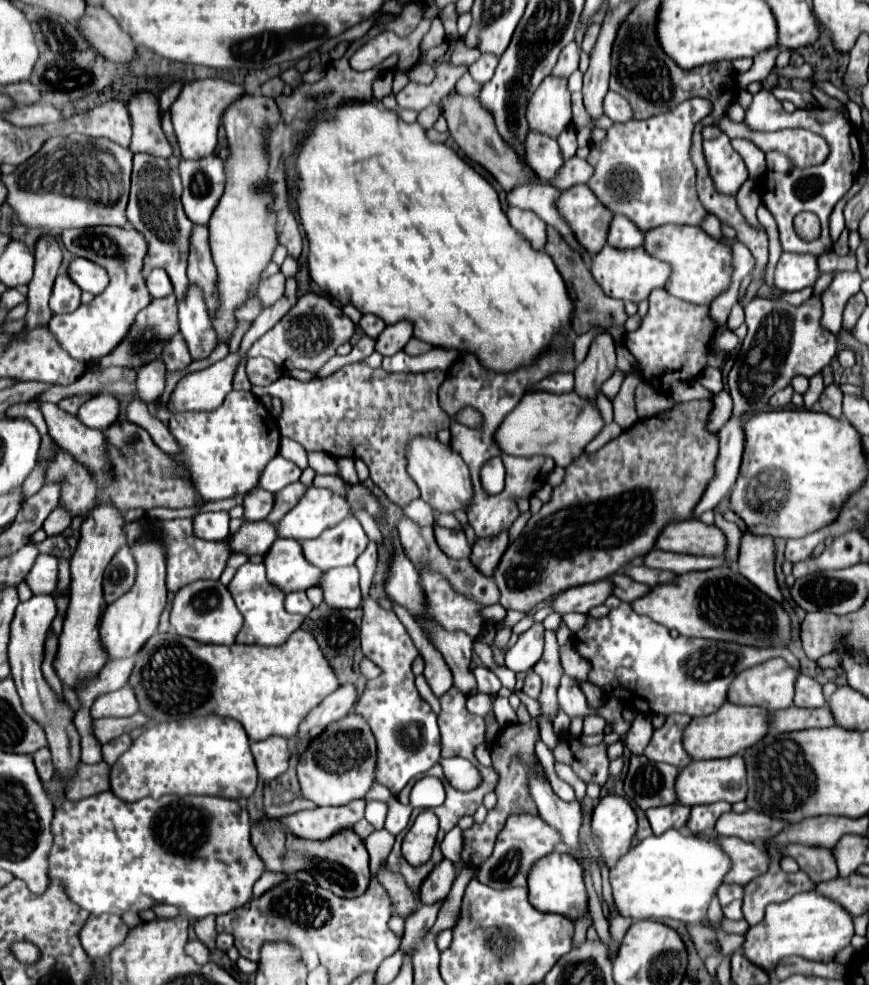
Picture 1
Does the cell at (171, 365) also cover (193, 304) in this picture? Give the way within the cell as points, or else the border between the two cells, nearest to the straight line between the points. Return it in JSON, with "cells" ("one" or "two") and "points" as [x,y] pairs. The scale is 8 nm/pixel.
{"cells":"two","points":[[179,331],[182,333],[182,336],[184,337],[185,343],[187,344],[188,350],[190,351],[190,356],[193,358],[193,360]]}

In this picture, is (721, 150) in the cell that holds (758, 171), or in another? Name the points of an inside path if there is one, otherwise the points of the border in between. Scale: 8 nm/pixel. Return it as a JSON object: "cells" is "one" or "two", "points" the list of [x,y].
{"cells":"two","points":[[731,139],[731,145],[734,147],[734,150],[740,154],[746,163],[749,179]]}

